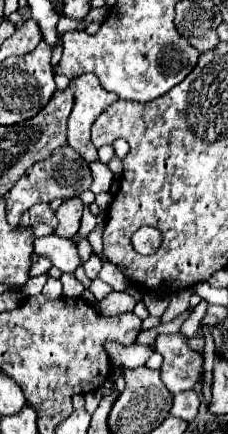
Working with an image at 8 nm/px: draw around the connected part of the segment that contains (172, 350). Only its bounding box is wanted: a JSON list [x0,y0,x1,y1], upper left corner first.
[157,333,203,395]

